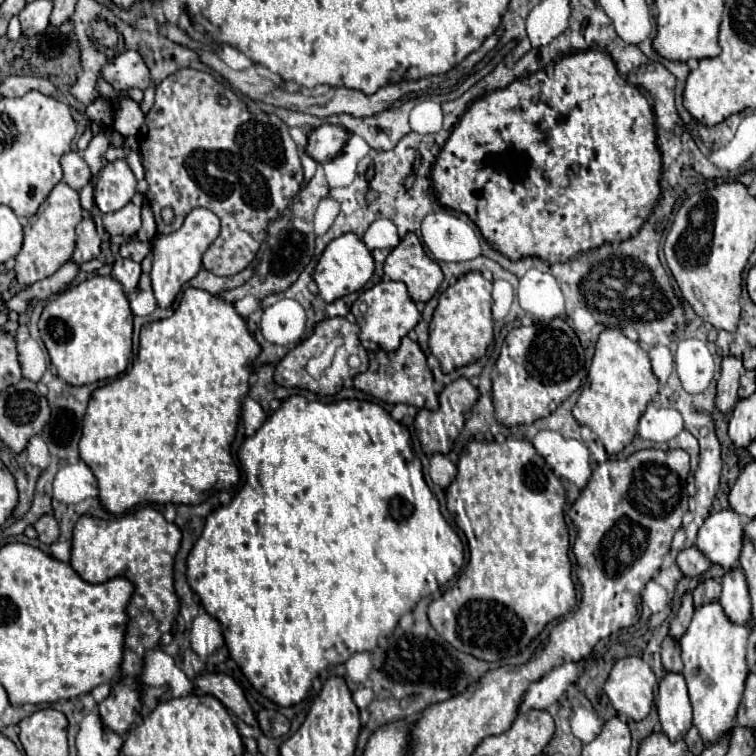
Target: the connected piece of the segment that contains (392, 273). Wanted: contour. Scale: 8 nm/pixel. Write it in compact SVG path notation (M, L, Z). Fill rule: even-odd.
M407 234L385 260L385 274L407 286L415 302L427 302L443 282L443 272L435 260L427 256L419 238Z

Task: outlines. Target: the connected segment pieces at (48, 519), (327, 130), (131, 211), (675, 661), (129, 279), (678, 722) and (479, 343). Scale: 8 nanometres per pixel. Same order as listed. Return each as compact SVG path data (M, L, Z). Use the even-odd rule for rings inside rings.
M45 514L43 518L39 518L35 522L35 530L43 544L53 544L59 538L59 524L51 514Z
M323 124L323 126L309 132L307 152L317 162L325 164L343 152L347 140L349 140L349 132L343 126Z
M129 202L117 212L103 214L103 226L111 236L133 236L141 228L141 208Z
M667 636L661 648L661 660L663 660L663 668L665 672L681 672L683 670L683 662L681 662L681 650L679 644Z
M117 258L113 264L113 276L121 282L123 292L131 294L137 290L141 266L137 262L131 262L131 258Z
M665 674L659 684L659 722L663 734L671 740L683 740L691 728L691 702L681 674Z
M467 272L453 286L449 286L429 324L429 348L439 360L441 370L449 374L455 368L477 362L493 342L493 318L491 318L491 282L479 272Z

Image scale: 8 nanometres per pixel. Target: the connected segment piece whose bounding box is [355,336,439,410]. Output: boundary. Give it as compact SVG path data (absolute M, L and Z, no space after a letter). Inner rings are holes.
M407 336L401 340L401 346L395 352L377 352L375 358L369 362L367 372L355 376L355 388L375 398L381 398L387 404L407 404L427 410L437 410L437 394L433 390L433 374L427 366L425 354L417 346L417 342L409 340Z

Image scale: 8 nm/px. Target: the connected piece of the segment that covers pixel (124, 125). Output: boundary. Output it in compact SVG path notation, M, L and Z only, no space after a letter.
M121 96L117 112L113 114L113 128L121 136L137 136L141 124L143 124L143 112L139 110L139 104L127 96Z

